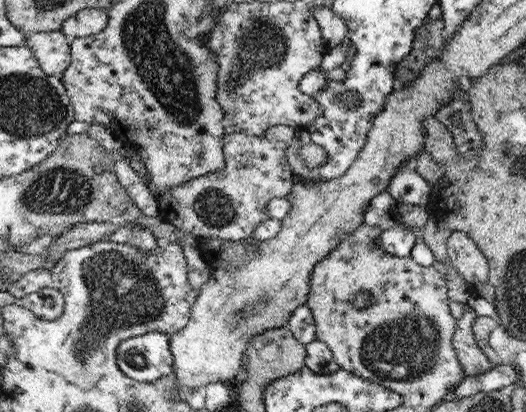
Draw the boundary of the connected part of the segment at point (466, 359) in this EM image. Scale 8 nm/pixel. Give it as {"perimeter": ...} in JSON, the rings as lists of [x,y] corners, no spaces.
{"perimeter":[[[467,305],[465,314],[457,319],[459,324],[456,326],[456,334],[454,336],[454,346],[458,354],[459,361],[467,370],[470,377],[482,375],[490,370],[492,363],[487,359],[486,354],[475,342],[473,335],[473,323],[477,316],[472,308]]]}

